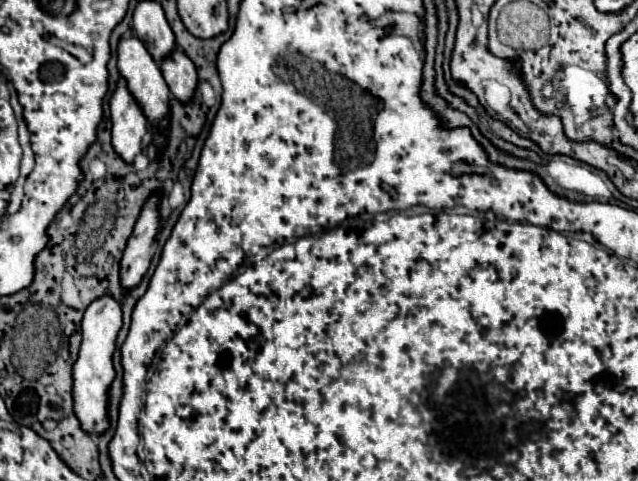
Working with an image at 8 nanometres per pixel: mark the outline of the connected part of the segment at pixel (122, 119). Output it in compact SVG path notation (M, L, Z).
M119 78L109 108L113 122L113 148L125 162L131 164L133 158L141 154L141 142L147 134L149 122L139 102L131 96L125 78Z

